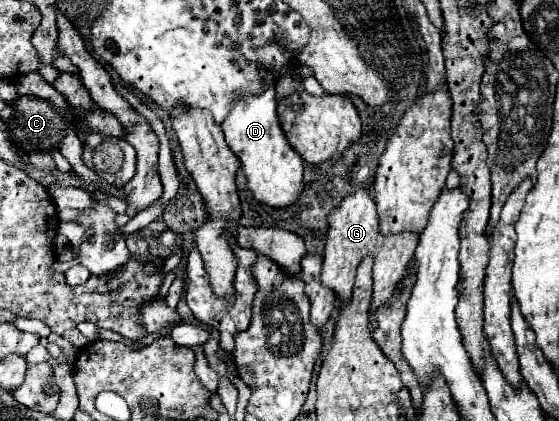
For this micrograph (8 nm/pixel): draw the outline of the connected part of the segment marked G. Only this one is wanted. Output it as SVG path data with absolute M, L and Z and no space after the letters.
M360 188L352 196L344 198L338 208L332 210L328 216L330 220L330 230L328 230L328 240L326 240L326 252L324 252L324 266L322 266L322 286L332 288L340 300L340 306L346 306L352 296L352 286L354 286L354 276L360 260L364 256L374 258L374 300L370 306L370 328L376 330L376 322L372 322L372 310L376 306L382 306L392 298L392 290L400 284L400 278L404 276L410 260L414 258L414 250L418 246L418 236L412 232L400 232L400 234L380 234L378 232L378 214L376 214L376 204L370 198L370 192Z

